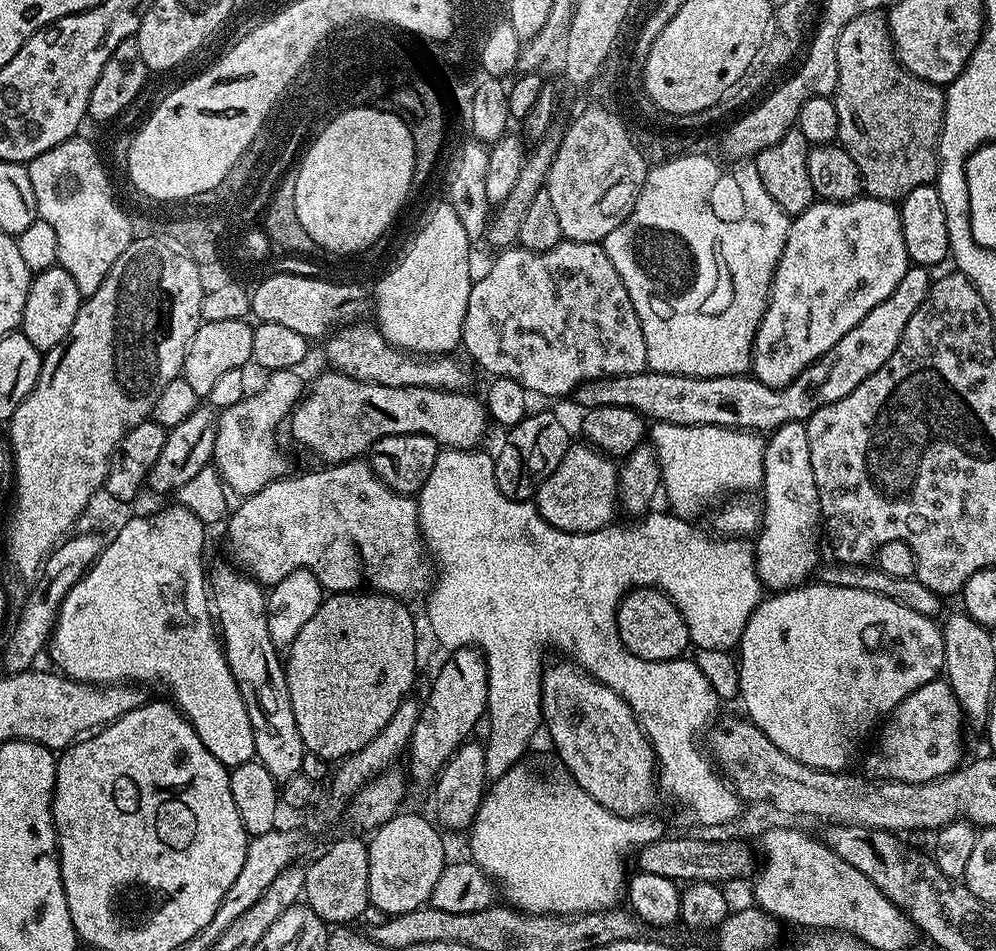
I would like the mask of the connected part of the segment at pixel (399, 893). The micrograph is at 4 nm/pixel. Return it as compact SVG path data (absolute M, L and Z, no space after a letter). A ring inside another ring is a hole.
M401 810L375 829L371 833L372 840L367 841L370 862L368 902L371 907L382 910L385 917L410 914L410 910L418 910L431 901L434 885L438 883L438 877L442 874L446 857L444 857L444 840L440 837L441 829L431 819L429 820L416 812Z

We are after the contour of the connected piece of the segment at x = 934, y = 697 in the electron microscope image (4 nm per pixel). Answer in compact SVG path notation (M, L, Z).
M937 678L926 682L926 686L914 690L883 721L879 729L880 737L878 732L876 745L869 750L868 757L864 760L863 771L877 781L897 780L903 784L925 784L939 780L941 776L948 776L961 767L964 728L966 729L965 717L947 679Z

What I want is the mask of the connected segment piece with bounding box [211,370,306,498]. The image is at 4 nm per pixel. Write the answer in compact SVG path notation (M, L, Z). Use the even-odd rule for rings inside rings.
M296 370L271 373L262 390L253 396L240 398L237 404L219 413L211 463L220 472L225 485L235 495L237 492L237 497L252 496L262 490L262 486L281 479L287 473L284 471L288 464L276 445L276 431L283 420L285 423L291 417L293 408L306 391L305 381L300 381L300 374Z

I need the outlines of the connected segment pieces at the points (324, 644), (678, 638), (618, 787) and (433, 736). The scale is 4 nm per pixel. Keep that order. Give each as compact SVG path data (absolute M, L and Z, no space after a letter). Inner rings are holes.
M361 590L359 592L337 592L323 597L321 605L310 618L306 626L298 631L291 645L286 649L284 660L284 673L286 674L286 686L290 690L290 706L294 706L294 722L298 722L298 734L302 734L302 742L305 749L318 754L329 762L339 762L353 756L362 746L369 744L376 735L383 730L386 722L394 718L394 710L406 699L409 699L412 683L416 680L416 620L412 612L407 608L403 599L395 596L386 596L383 592Z
M637 588L628 593L620 602L614 617L616 630L620 640L624 643L624 649L633 652L639 660L678 660L685 655L690 648L686 622L676 608L674 602L663 592L655 588Z
M564 662L568 664L552 664L543 669L542 679L540 682L540 699L542 701L542 724L548 728L548 736L552 739L552 744L556 747L556 752L560 755L560 760L564 763L563 771L572 777L574 782L578 782L578 786L582 786L582 790L586 790L586 794L590 794L590 798L594 798L594 802L598 802L602 806L606 806L606 810L610 810L619 816L642 816L653 811L652 803L656 800L656 792L658 793L658 765L656 756L652 752L652 743L648 741L648 736L644 729L640 727L640 721L637 720L635 714L630 710L630 706L622 698L618 698L618 694L614 694L614 690L610 690L602 682L598 682L593 676L589 676L583 668L572 662Z
M458 648L436 672L428 701L423 701L420 720L414 726L414 734L407 753L407 771L420 784L431 785L444 764L456 753L457 748L469 739L472 727L485 719L488 711L488 668L479 648Z

